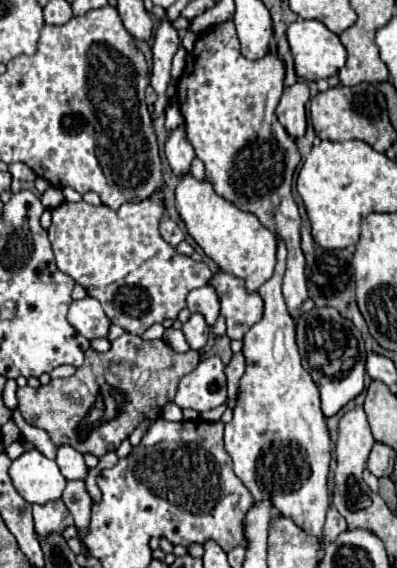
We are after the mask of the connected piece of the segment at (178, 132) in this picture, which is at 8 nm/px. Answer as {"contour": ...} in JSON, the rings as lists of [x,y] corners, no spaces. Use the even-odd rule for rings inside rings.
{"contour":[[[180,125],[176,127],[168,139],[166,139],[166,159],[176,175],[184,175],[190,171],[192,159],[194,159],[194,149],[190,141],[186,139],[186,127]]]}

